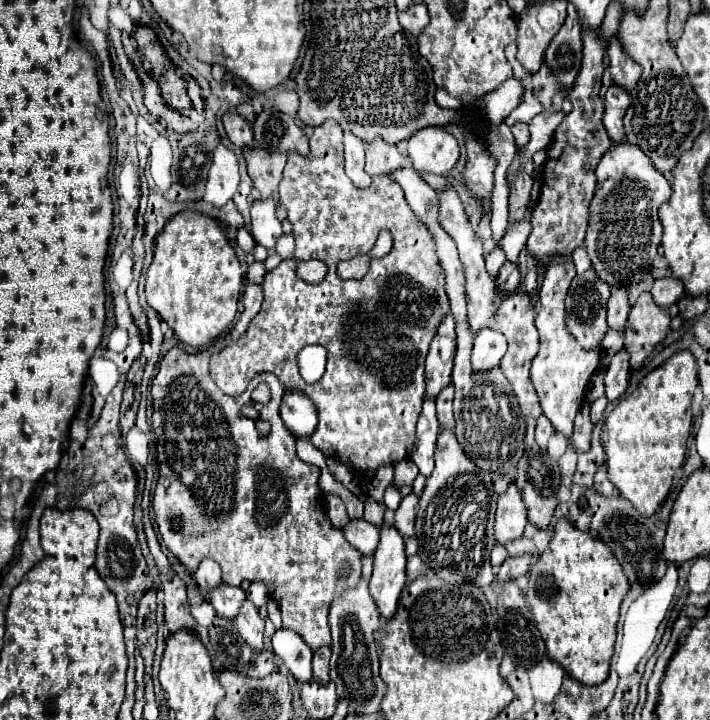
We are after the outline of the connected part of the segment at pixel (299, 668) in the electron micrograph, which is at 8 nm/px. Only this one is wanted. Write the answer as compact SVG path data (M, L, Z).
M277 629L271 641L273 641L275 655L289 669L289 673L295 677L295 681L307 683L307 679L313 679L313 673L311 673L313 651L295 631Z

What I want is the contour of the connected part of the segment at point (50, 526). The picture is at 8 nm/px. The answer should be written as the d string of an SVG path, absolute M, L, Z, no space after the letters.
M47 507L43 517L41 517L41 545L45 549L45 557L55 557L59 561L71 561L75 563L81 561L85 567L91 567L95 561L95 547L97 547L97 537L99 537L99 525L95 515L81 511L81 509L51 509Z

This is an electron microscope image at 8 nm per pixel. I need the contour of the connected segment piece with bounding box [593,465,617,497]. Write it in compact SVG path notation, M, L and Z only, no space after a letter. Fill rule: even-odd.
M605 465L599 467L599 471L597 471L597 475L595 475L595 485L593 485L593 489L595 489L599 495L603 495L603 497L613 497L613 495L617 495L615 485L607 479L607 467L605 467Z

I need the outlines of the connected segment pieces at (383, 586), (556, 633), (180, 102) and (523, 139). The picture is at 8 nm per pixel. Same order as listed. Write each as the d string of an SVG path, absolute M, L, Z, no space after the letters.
M383 525L381 541L375 549L373 575L369 581L371 597L383 619L391 619L405 587L405 545L397 529Z
M559 519L553 531L555 535L549 547L537 557L529 571L527 603L545 641L547 657L557 661L573 679L583 685L603 683L609 675L609 661L615 645L615 627L619 621L619 605L629 591L629 581L613 551L591 533L579 531L567 519Z
M171 63L171 67L159 77L159 89L163 95L163 101L175 109L175 111L189 111L191 109L191 99L187 97L187 87L183 77L177 75L177 67Z
M517 121L517 123L511 127L511 131L518 149L523 148L523 145L529 141L529 129L527 129L527 123Z

